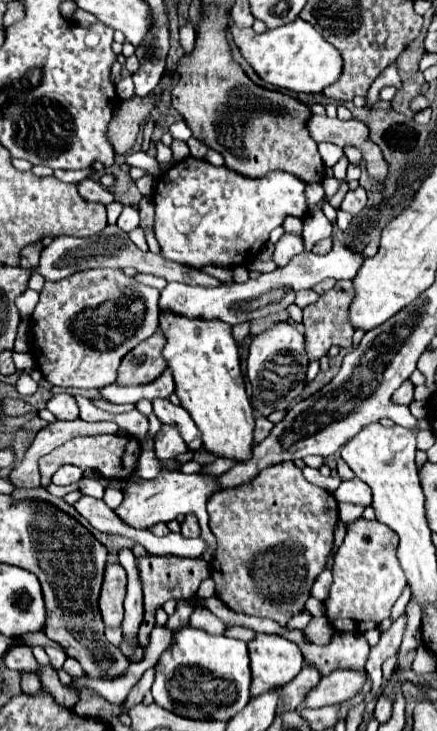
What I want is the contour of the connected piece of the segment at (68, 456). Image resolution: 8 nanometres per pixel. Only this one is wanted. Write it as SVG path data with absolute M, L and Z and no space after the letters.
M98 435L98 437L76 437L64 443L64 447L58 447L56 451L44 455L40 459L40 475L42 475L42 487L48 487L52 483L52 475L62 467L62 465L76 465L82 471L94 469L100 477L104 479L114 479L114 481L126 481L134 475L138 467L138 457L140 457L140 443L134 435Z

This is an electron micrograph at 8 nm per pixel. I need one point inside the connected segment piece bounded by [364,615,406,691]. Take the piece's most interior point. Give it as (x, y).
(390, 641)

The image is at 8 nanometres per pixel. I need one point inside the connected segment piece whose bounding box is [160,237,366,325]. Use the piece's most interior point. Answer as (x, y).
(273, 292)

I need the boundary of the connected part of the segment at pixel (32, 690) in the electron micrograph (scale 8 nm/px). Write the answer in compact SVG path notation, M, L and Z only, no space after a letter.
M24 673L20 687L22 687L22 693L26 693L26 695L36 695L36 691L40 689L40 677L34 675L34 673L32 673L32 675L30 675L30 673Z

